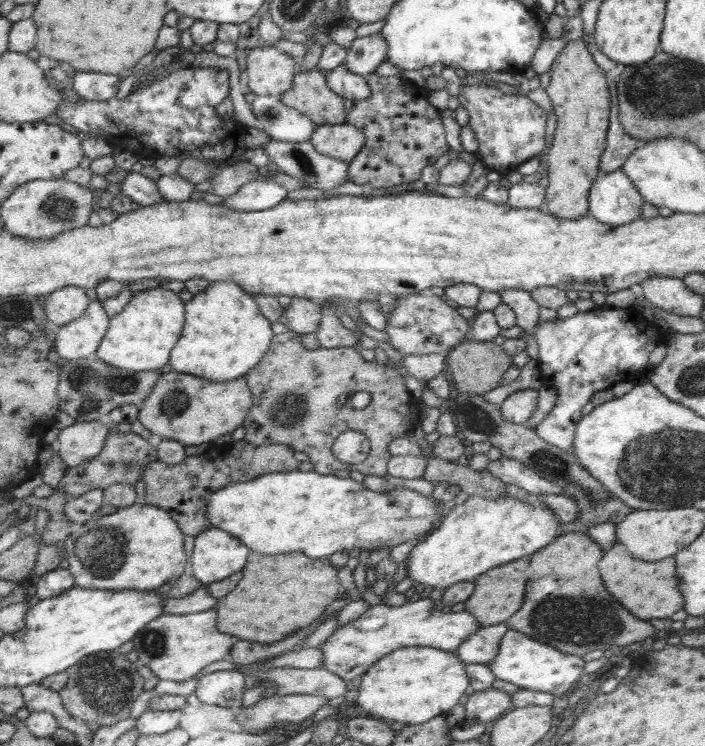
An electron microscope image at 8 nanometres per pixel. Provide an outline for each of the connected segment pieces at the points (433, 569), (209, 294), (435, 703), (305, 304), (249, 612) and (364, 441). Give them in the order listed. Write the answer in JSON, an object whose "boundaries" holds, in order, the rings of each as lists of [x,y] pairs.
{"boundaries":[[[[530,493],[528,502],[516,501],[507,496],[500,498],[484,498],[483,496],[467,496],[460,499],[445,518],[445,524],[436,529],[410,553],[407,575],[427,586],[427,591],[448,589],[459,582],[474,581],[490,569],[496,569],[509,562],[528,558],[537,550],[549,545],[559,531],[561,521],[550,507],[539,499],[539,495]]],[[[233,281],[210,283],[204,292],[187,302],[185,333],[173,351],[174,370],[208,380],[228,382],[246,377],[270,352],[276,332],[253,293]]],[[[413,646],[395,650],[381,658],[363,677],[359,689],[359,705],[374,717],[388,718],[405,724],[430,722],[456,707],[470,686],[465,663],[448,650],[432,646]]],[[[298,296],[292,297],[285,316],[289,319],[290,329],[300,335],[310,334],[322,326],[324,311],[318,305],[318,300]]],[[[253,551],[244,574],[244,578],[236,590],[217,603],[219,626],[222,631],[238,636],[241,640],[261,642],[262,644],[282,642],[290,638],[291,635],[310,628],[315,622],[321,620],[343,590],[338,578],[338,568],[332,564],[330,557],[312,558],[303,552],[269,555]]],[[[348,430],[341,434],[334,445],[334,452],[340,461],[357,467],[371,457],[372,449],[370,437],[356,430]]]]}

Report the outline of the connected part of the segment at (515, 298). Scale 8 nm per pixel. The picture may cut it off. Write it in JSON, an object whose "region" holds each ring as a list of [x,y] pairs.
{"region":[[[507,288],[499,294],[502,303],[507,304],[515,312],[516,326],[527,335],[532,335],[538,327],[541,306],[532,298],[531,293],[527,290]]]}

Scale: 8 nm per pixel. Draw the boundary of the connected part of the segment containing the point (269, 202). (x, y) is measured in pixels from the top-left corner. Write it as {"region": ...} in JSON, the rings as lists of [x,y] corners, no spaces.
{"region":[[[274,180],[250,181],[244,184],[237,193],[224,200],[224,206],[230,206],[240,212],[271,210],[282,205],[288,199],[288,189]]]}

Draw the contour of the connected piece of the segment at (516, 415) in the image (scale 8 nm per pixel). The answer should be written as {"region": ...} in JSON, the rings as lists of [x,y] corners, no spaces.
{"region":[[[523,389],[510,394],[499,406],[501,415],[506,422],[525,425],[536,405],[539,392],[536,389]]]}

